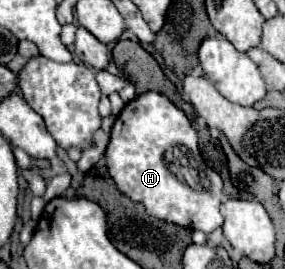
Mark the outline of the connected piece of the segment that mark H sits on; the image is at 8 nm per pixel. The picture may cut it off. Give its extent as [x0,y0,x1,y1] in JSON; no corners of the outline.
[107,93,225,233]

